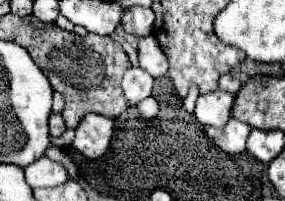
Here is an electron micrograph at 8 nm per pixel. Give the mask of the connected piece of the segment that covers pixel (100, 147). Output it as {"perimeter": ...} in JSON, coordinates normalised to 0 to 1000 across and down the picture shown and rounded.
{"perimeter":[[[302,567],[267,637],[253,726],[316,796],[351,786],[379,756],[393,647],[400,647],[393,587],[351,567]]]}

